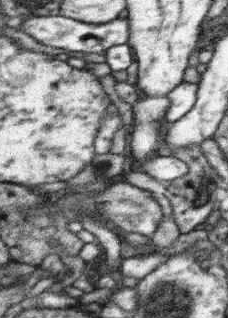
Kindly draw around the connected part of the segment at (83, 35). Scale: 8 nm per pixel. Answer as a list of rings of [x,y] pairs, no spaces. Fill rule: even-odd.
[[[63,16],[50,17],[23,17],[22,32],[33,37],[38,43],[48,45],[48,47],[56,47],[56,49],[64,49],[69,51],[81,51],[82,53],[100,53],[105,52],[108,48],[115,45],[127,43],[130,35],[130,24],[128,17],[110,21],[106,24],[90,24],[78,22]]]

